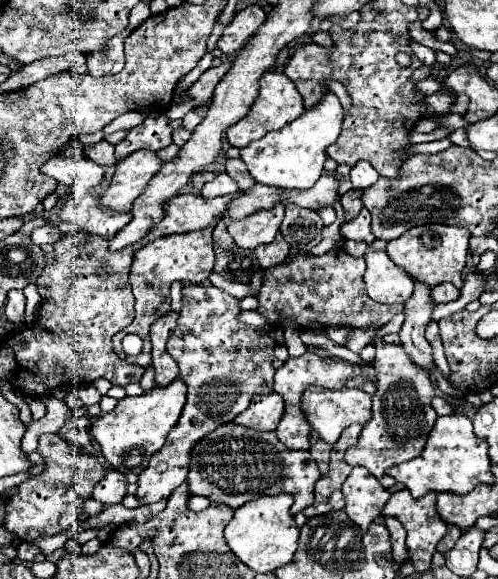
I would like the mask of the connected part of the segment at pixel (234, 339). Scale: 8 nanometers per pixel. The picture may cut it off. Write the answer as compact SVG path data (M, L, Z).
M188 285L182 289L182 311L178 317L178 325L174 335L168 339L168 353L174 357L180 369L180 379L188 387L188 399L184 405L184 411L174 425L174 429L168 433L166 443L160 451L156 451L148 463L148 467L140 473L138 481L138 501L142 505L158 503L162 499L168 499L176 487L180 487L186 481L188 467L190 467L190 451L192 447L204 439L208 433L212 433L218 425L224 425L232 421L236 415L240 415L244 409L248 409L254 395L266 395L272 393L272 377L274 377L274 347L270 335L258 333L256 327L244 325L238 321L240 315L240 299L224 293L222 289L214 285Z

